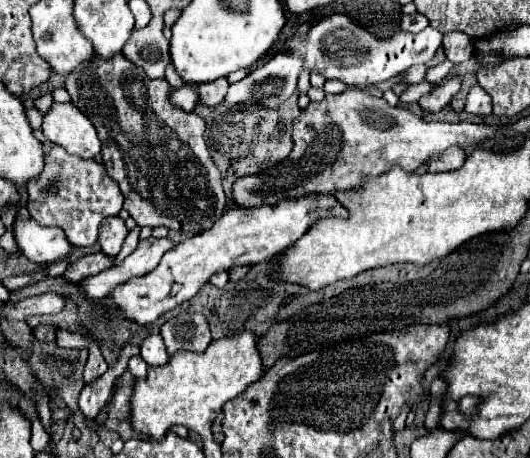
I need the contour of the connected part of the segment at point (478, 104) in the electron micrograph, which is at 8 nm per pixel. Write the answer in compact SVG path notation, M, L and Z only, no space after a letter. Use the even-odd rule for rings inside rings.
M474 85L466 97L466 113L474 113L474 115L490 115L492 113L492 101L490 95L484 93L484 89L480 85Z

